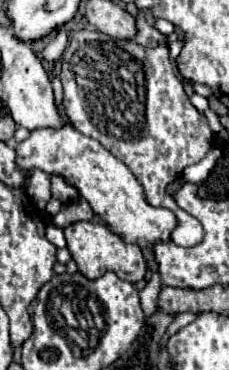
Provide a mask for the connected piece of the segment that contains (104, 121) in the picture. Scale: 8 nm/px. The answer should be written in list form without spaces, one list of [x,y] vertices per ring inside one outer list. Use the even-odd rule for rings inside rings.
[[[80,29],[72,33],[68,47],[62,55],[60,79],[64,85],[64,109],[70,123],[84,135],[98,139],[108,151],[112,151],[134,177],[144,187],[144,197],[152,207],[168,207],[178,211],[174,199],[166,193],[166,185],[174,181],[188,165],[198,163],[212,147],[212,129],[208,119],[196,111],[188,95],[182,89],[182,81],[172,69],[168,43],[158,43],[156,47],[140,47],[130,39],[112,39],[100,31]],[[68,61],[80,61],[80,89],[76,75]]]

